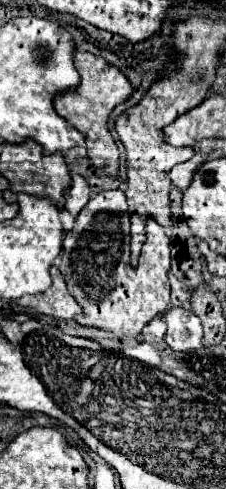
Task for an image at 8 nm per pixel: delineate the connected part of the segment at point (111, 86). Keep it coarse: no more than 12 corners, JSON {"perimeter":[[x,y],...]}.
{"perimeter":[[76,49],[80,85],[54,109],[86,135],[92,165],[118,175],[106,127],[132,85],[106,59]]}

